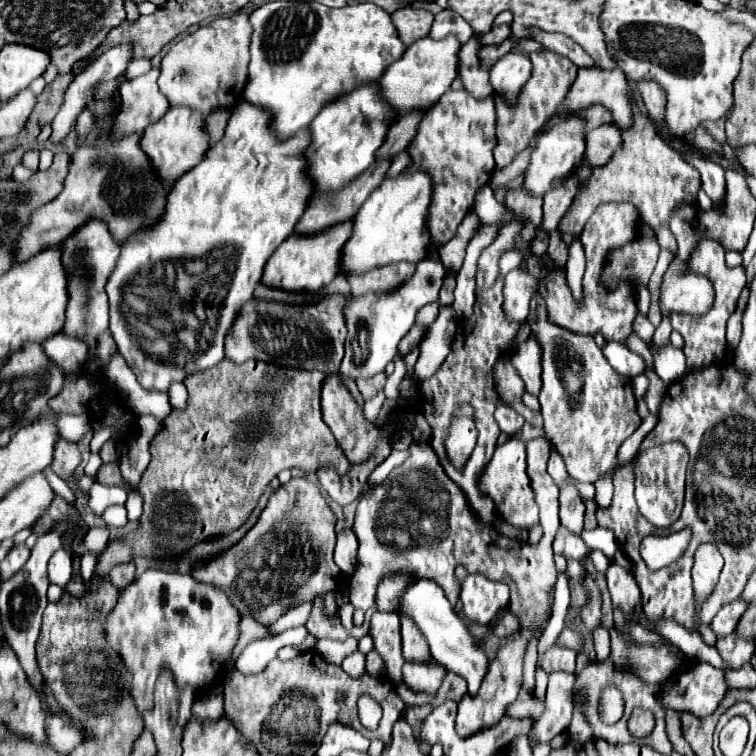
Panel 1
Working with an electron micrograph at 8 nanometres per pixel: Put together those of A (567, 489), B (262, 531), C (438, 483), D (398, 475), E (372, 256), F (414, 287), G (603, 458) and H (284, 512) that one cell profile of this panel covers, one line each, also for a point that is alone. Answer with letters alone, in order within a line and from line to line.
A
B H
C D
E
F
G

